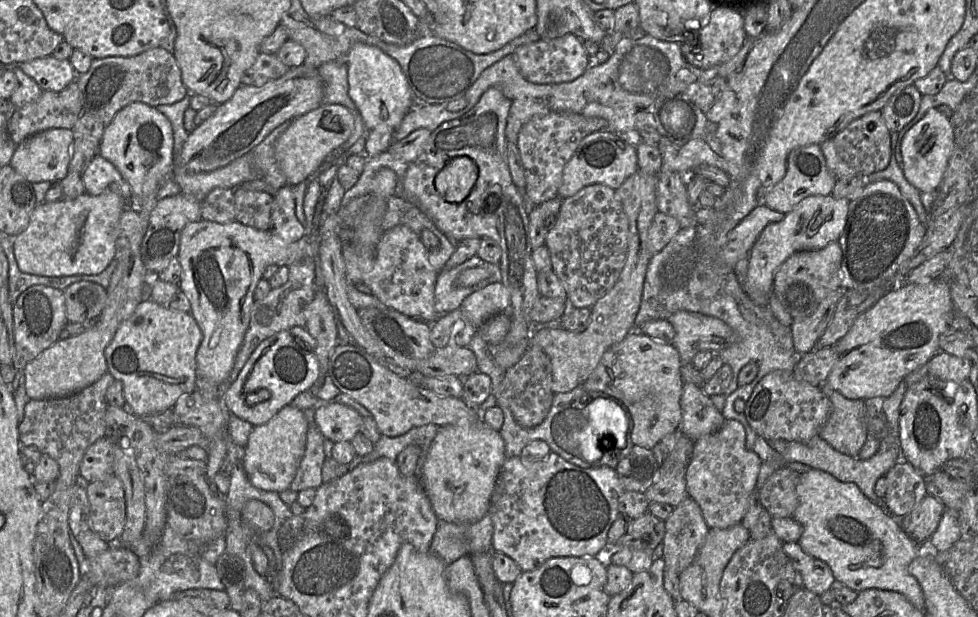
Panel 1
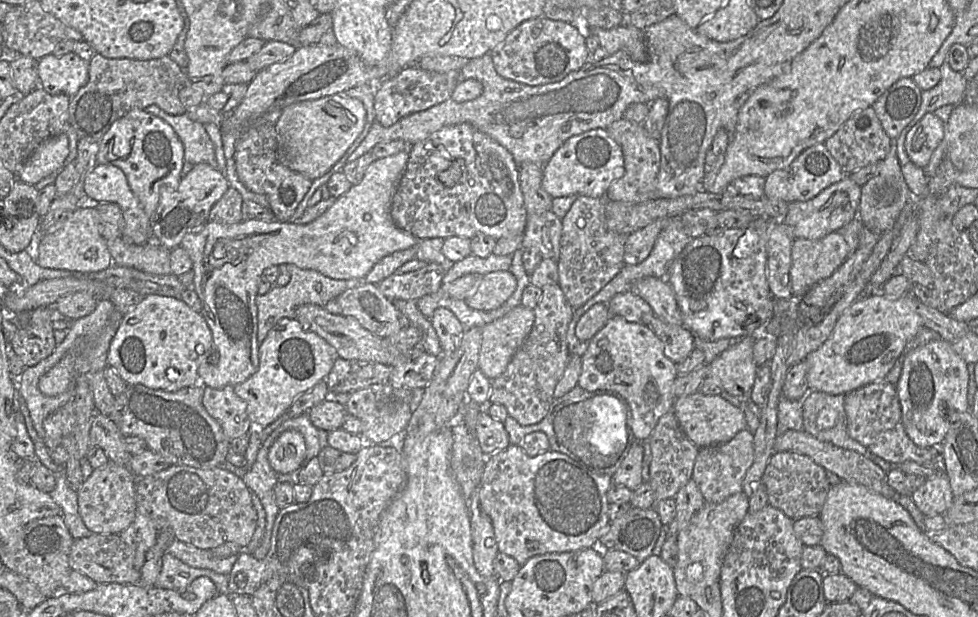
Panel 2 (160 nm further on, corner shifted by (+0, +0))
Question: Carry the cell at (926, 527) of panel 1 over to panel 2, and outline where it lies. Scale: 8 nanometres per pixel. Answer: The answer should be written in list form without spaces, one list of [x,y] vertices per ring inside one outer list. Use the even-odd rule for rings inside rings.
[[[944,470],[924,483],[911,495],[920,512],[926,517],[944,515],[953,502],[953,492]]]

